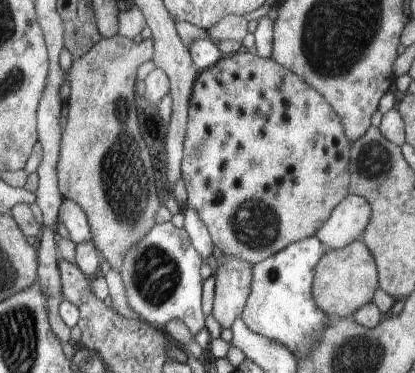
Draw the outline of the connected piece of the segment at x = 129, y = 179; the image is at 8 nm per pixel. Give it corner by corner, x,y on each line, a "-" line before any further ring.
115,34
99,41
87,51
85,56
72,60
71,67
64,73
69,81
70,92
64,102
63,115
67,123
61,130
60,150
56,163
58,190
63,199
74,201
85,213
90,229
90,239
102,259
105,259
113,271
119,271
124,256
133,248
153,225
153,215
159,207
153,167
148,147
139,135
135,101
133,101
133,83
135,69
152,59
154,42
152,38
135,44
133,40

